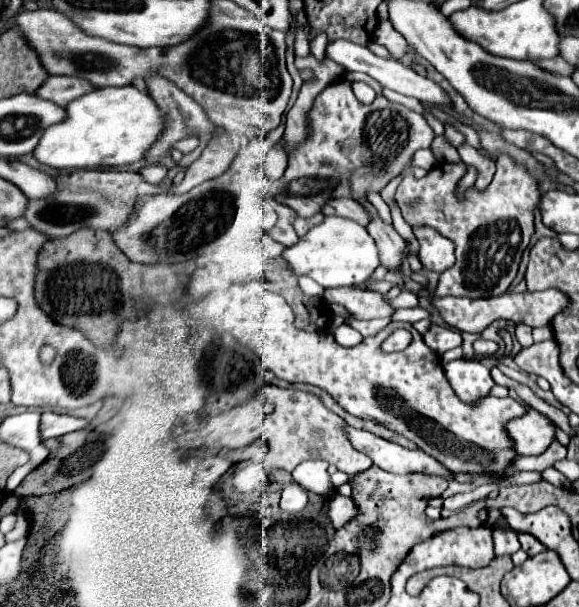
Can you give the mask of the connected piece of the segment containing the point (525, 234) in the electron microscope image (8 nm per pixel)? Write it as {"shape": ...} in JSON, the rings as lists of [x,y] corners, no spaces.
{"shape":[[[502,154],[488,190],[478,192],[472,188],[472,194],[468,194],[464,202],[456,202],[456,182],[464,176],[464,170],[464,162],[440,162],[420,180],[408,174],[396,190],[396,200],[410,226],[436,226],[436,230],[456,244],[456,266],[440,274],[438,296],[500,296],[516,278],[522,252],[534,234],[532,206],[536,206],[540,198],[540,186],[522,164]]]}

